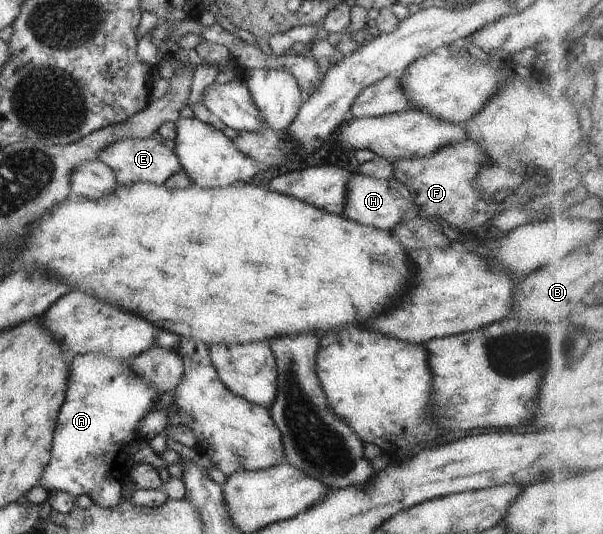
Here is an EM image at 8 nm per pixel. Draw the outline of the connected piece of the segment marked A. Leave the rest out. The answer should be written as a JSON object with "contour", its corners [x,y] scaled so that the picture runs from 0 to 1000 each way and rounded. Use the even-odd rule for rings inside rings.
{"contour":[[[167,661],[124,665],[114,674],[108,749],[93,783],[83,863],[76,869],[65,908],[76,914],[81,923],[103,918],[126,933],[139,925],[148,940],[174,951],[194,948],[194,942],[207,936],[201,918],[212,893],[212,876],[197,869],[196,850],[202,833],[227,820],[231,788],[247,770],[254,770],[254,753],[265,738],[255,721],[240,719],[239,712],[217,693],[211,678],[176,669]]]}

